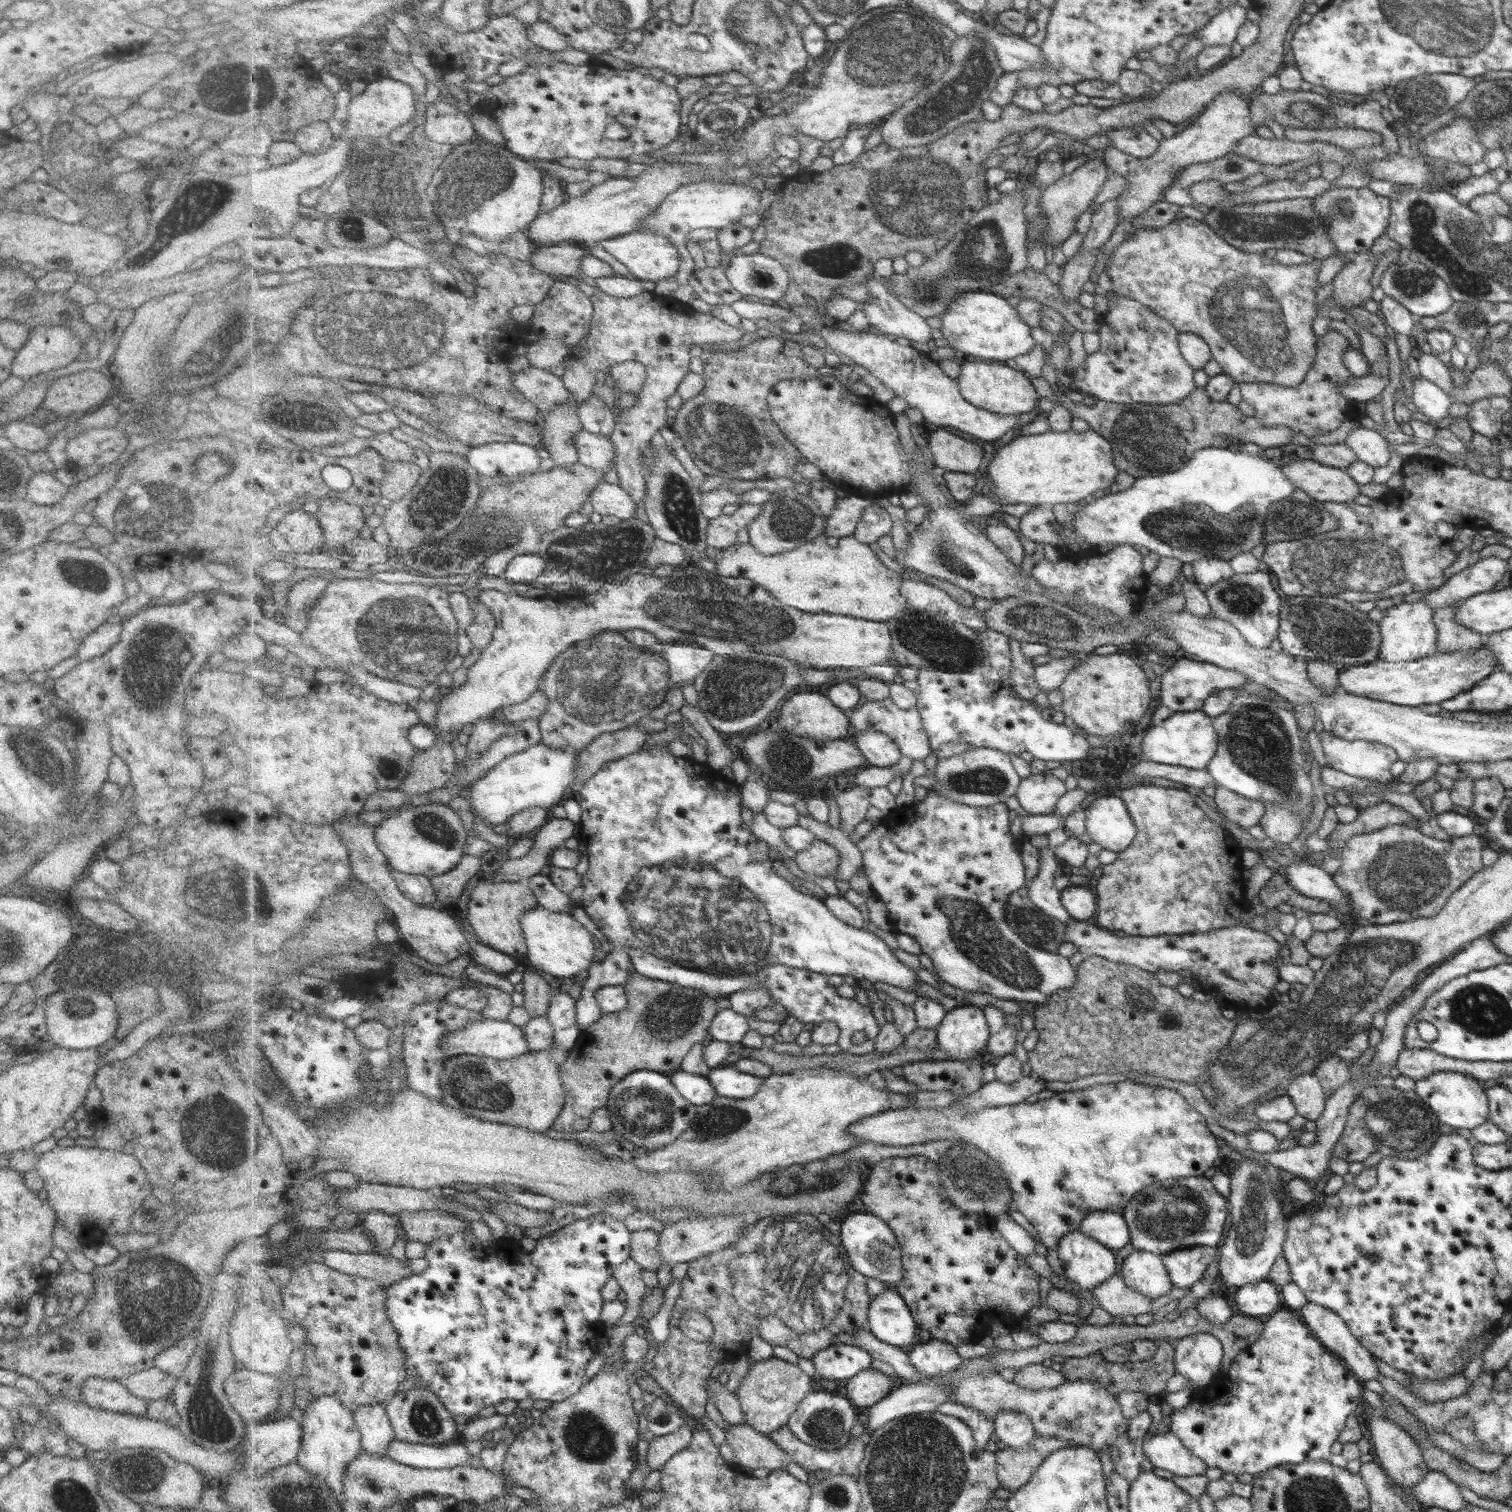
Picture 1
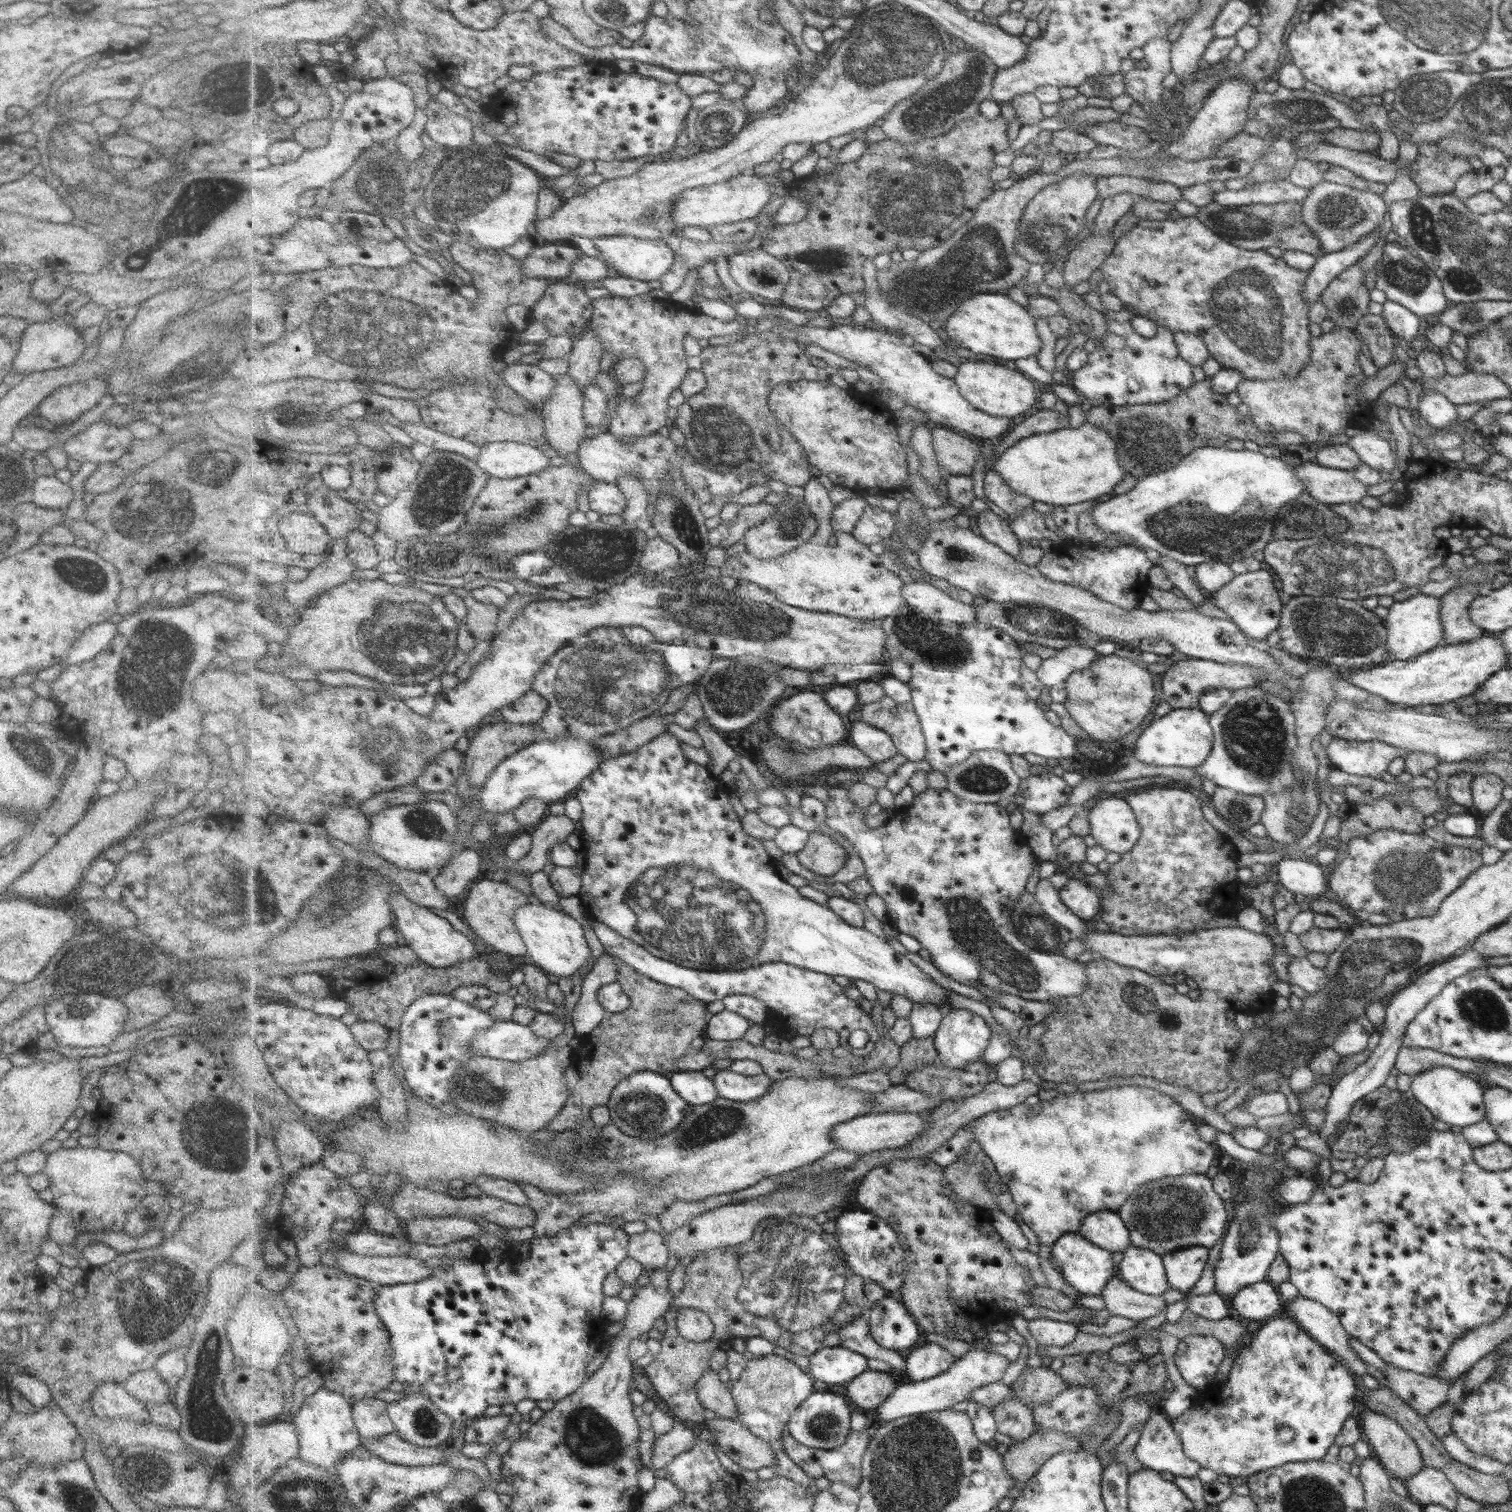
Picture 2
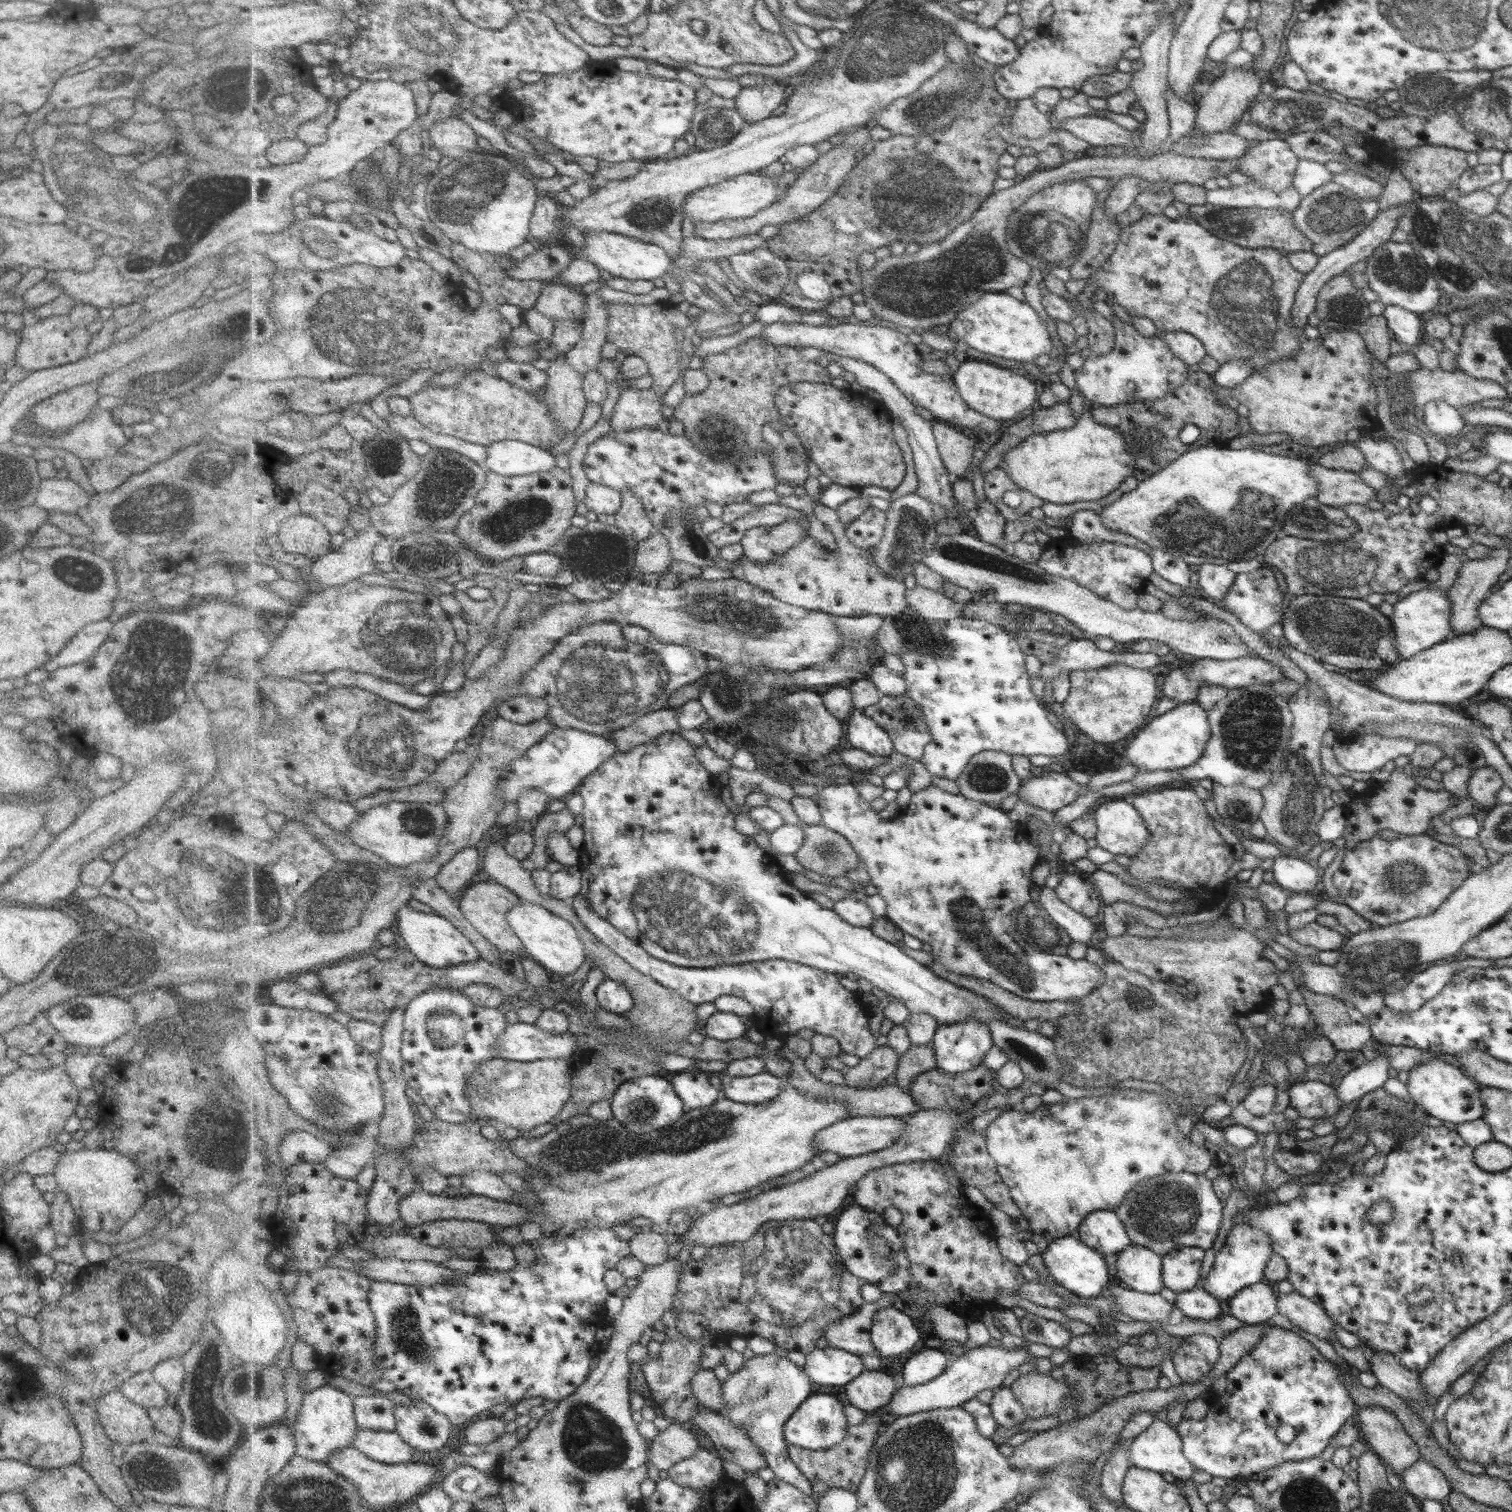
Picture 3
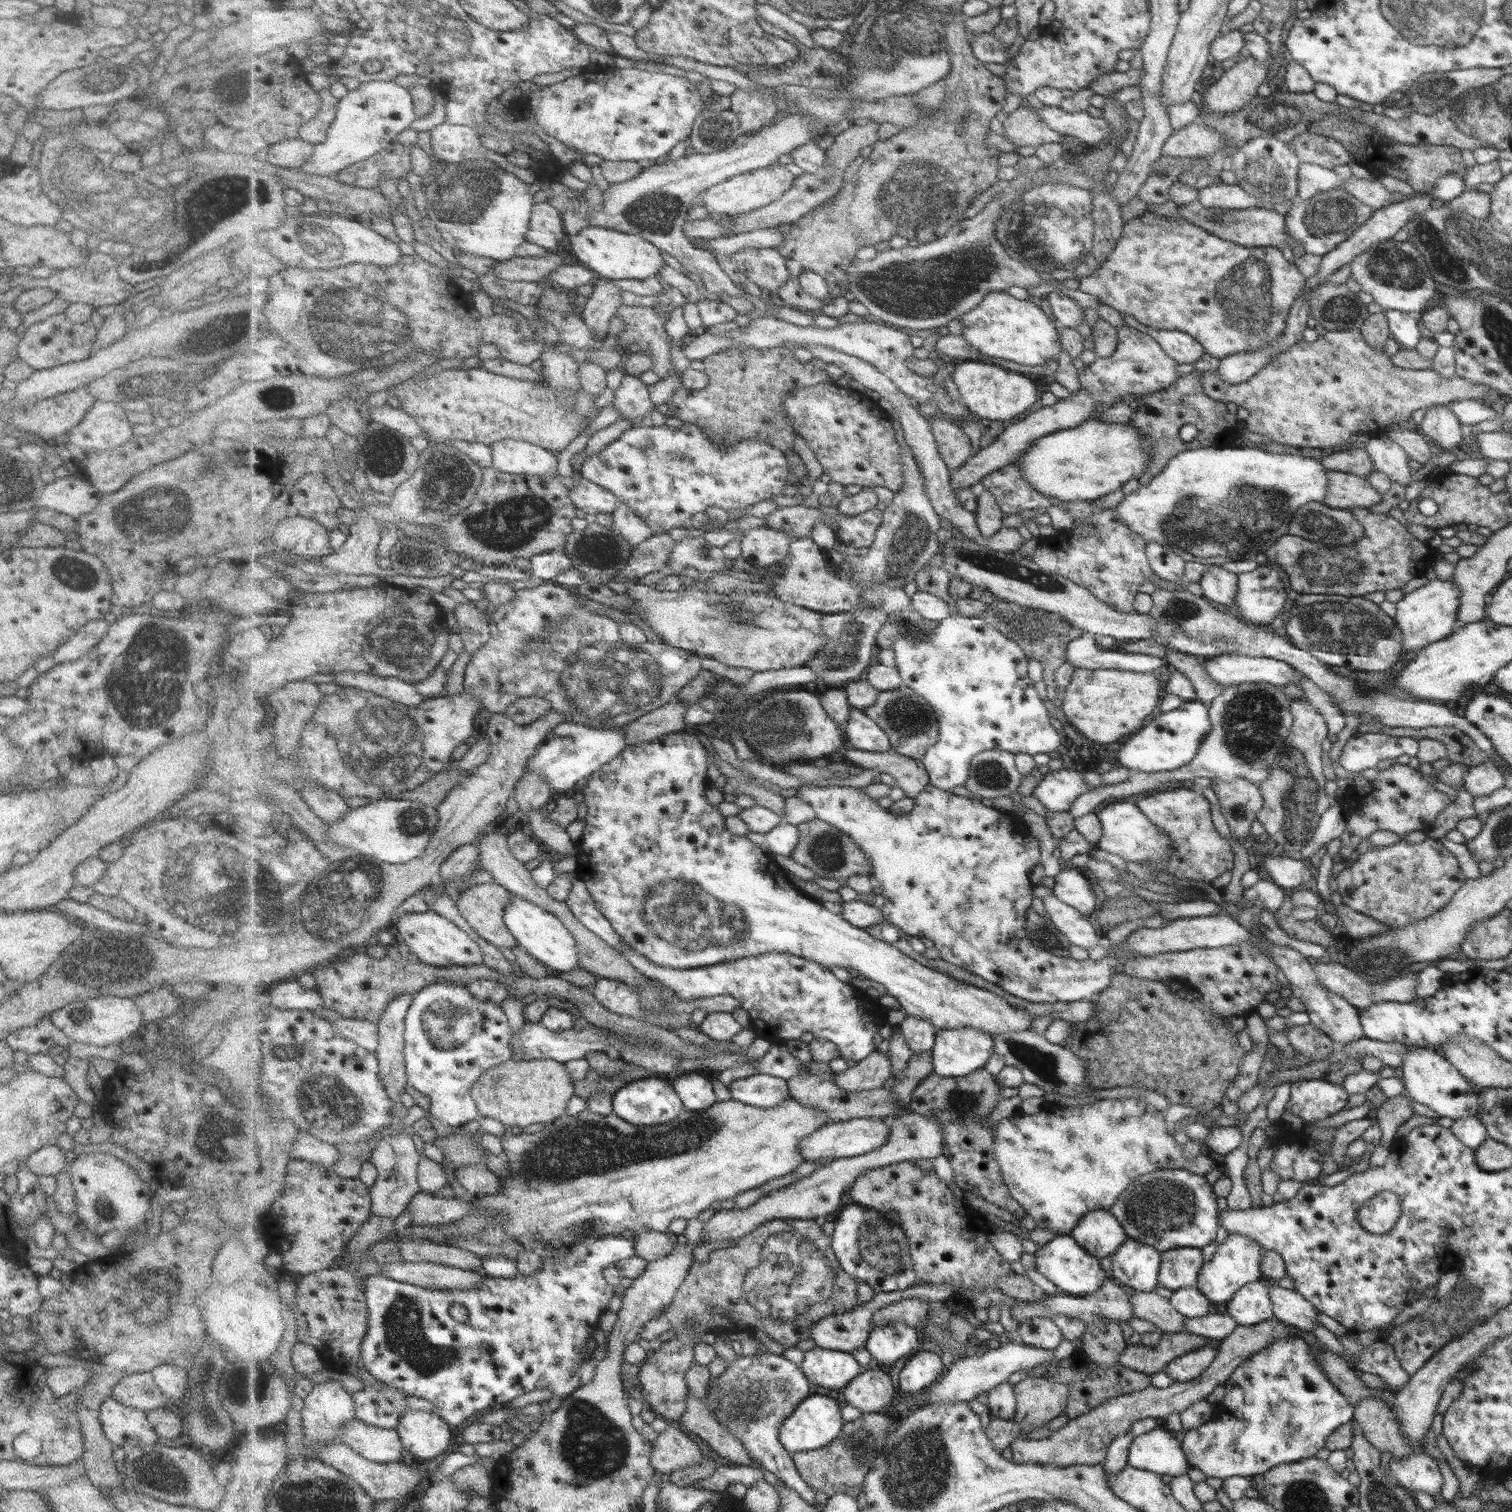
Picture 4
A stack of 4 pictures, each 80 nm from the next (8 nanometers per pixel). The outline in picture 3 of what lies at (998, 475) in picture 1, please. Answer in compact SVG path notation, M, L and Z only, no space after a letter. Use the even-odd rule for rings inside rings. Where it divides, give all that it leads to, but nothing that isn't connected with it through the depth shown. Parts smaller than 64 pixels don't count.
M1091 405L1085 406L1081 417L1072 428L1029 436L1022 446L1010 451L1007 454L1005 467L1012 478L1015 478L1022 488L1054 504L1100 500L1118 489L1135 473L1136 458L1131 455L1125 436L1116 427L1104 426L1103 423L1096 422L1091 409Z

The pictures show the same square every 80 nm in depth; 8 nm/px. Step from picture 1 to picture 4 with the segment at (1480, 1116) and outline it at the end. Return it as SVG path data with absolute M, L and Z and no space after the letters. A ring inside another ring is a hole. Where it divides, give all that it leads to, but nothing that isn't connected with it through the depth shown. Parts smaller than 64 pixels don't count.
M1406 1047L1401 1060L1404 1088L1409 1097L1437 1112L1440 1117L1468 1118L1476 1116L1479 1110L1478 1089L1460 1071L1448 1062L1438 1050L1430 1047Z

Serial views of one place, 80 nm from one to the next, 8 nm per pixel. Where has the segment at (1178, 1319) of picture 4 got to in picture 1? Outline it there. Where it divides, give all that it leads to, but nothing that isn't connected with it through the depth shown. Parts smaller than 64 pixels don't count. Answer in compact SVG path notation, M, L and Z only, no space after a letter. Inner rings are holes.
M1117 1275L1096 1287L1092 1294L1112 1317L1138 1316L1149 1314L1152 1310L1152 1299L1128 1288Z

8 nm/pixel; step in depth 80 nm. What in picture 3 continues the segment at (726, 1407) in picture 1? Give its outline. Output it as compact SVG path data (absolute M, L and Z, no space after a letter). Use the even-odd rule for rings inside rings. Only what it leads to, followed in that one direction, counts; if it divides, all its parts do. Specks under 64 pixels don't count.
M702 1368L699 1373L695 1374L693 1389L702 1406L718 1413L725 1410L723 1382L712 1369Z

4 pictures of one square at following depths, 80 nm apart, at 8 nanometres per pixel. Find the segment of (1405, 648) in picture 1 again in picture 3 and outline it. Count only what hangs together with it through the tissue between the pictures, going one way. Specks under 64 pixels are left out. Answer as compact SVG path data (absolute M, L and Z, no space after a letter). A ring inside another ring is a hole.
M1427 587L1400 598L1393 606L1391 623L1396 629L1396 648L1402 659L1410 659L1416 653L1430 649L1452 636L1451 615L1453 604L1447 590Z

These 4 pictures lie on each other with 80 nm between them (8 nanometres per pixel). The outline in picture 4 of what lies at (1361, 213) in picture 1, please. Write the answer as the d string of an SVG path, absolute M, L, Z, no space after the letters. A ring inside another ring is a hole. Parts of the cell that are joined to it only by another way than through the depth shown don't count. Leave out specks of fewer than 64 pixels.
M1335 188L1330 192L1319 192L1307 199L1298 196L1292 200L1290 208L1284 214L1288 244L1278 246L1278 250L1283 251L1287 247L1292 249L1294 245L1298 245L1306 255L1324 256L1331 253L1340 242L1347 241L1347 238L1371 217L1372 212L1374 210L1371 206L1360 202L1345 189Z

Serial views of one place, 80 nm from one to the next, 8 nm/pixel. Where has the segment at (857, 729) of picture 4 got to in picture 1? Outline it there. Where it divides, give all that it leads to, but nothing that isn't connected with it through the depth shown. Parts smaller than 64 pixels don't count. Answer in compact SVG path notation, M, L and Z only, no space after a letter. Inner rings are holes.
M870 730L870 732L856 735L855 742L868 758L871 766L892 768L902 760L902 756L905 756L899 744L888 734Z

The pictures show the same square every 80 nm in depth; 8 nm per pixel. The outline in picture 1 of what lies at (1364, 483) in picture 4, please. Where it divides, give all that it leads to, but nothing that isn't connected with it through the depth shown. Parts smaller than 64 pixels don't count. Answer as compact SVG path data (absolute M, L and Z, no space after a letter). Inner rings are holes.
M1291 459L1282 468L1290 482L1321 503L1346 503L1361 494L1360 484L1339 467L1324 466L1312 459Z

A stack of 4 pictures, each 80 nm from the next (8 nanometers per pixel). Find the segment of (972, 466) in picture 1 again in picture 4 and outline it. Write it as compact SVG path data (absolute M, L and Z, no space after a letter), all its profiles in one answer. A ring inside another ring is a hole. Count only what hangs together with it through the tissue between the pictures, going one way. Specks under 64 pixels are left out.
M938 415L932 425L942 456L948 466L952 471L962 468L975 452L970 436L963 427L954 424L954 419L951 420L943 415Z

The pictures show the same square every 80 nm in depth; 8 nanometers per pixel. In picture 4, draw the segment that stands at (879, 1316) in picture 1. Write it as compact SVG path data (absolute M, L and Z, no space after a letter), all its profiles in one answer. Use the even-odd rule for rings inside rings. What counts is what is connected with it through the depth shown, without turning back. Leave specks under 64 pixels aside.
M901 1320L888 1326L874 1329L868 1342L868 1349L879 1363L896 1364L904 1356L912 1354L920 1347L920 1332Z

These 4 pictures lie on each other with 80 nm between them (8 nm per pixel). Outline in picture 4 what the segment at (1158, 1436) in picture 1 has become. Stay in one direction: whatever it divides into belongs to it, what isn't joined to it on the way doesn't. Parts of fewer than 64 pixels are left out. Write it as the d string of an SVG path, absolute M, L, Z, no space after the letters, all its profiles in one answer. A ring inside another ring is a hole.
M1162 1423L1150 1432L1133 1438L1127 1464L1138 1470L1172 1477L1188 1473L1192 1468L1182 1443Z

